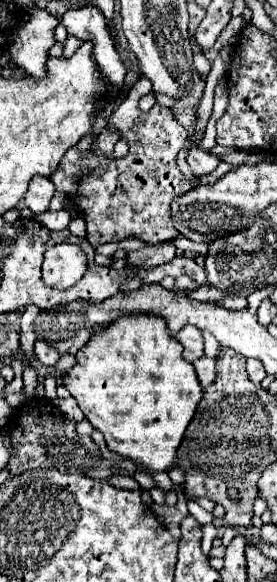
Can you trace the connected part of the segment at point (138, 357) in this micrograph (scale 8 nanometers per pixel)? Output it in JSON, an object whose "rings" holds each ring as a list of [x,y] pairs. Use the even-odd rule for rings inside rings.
{"rings":[[[120,319],[120,323],[112,323],[104,331],[94,331],[76,359],[78,363],[64,375],[64,385],[78,401],[86,419],[104,435],[108,449],[156,473],[172,469],[176,465],[176,449],[202,399],[202,387],[194,365],[182,359],[182,347],[168,335],[164,323],[160,319]]]}

